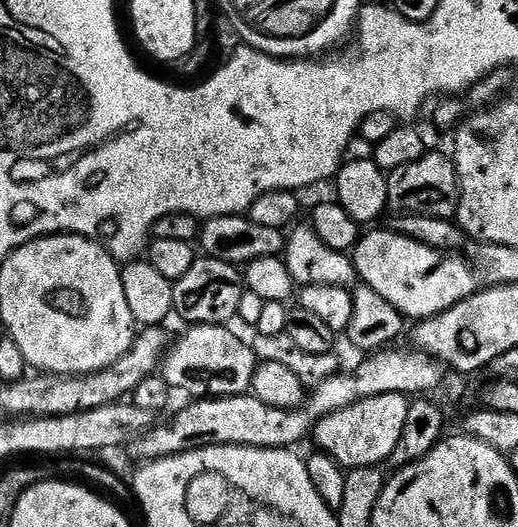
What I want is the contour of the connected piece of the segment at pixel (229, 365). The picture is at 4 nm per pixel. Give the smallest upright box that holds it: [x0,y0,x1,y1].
[160,325,259,399]

